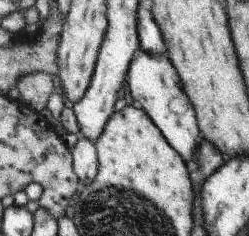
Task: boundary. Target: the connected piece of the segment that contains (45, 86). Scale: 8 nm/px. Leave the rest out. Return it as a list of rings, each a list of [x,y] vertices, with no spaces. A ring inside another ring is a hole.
[[[32,72],[18,78],[16,86],[20,91],[20,101],[32,110],[40,112],[46,108],[49,97],[56,87],[55,76],[46,72]]]

